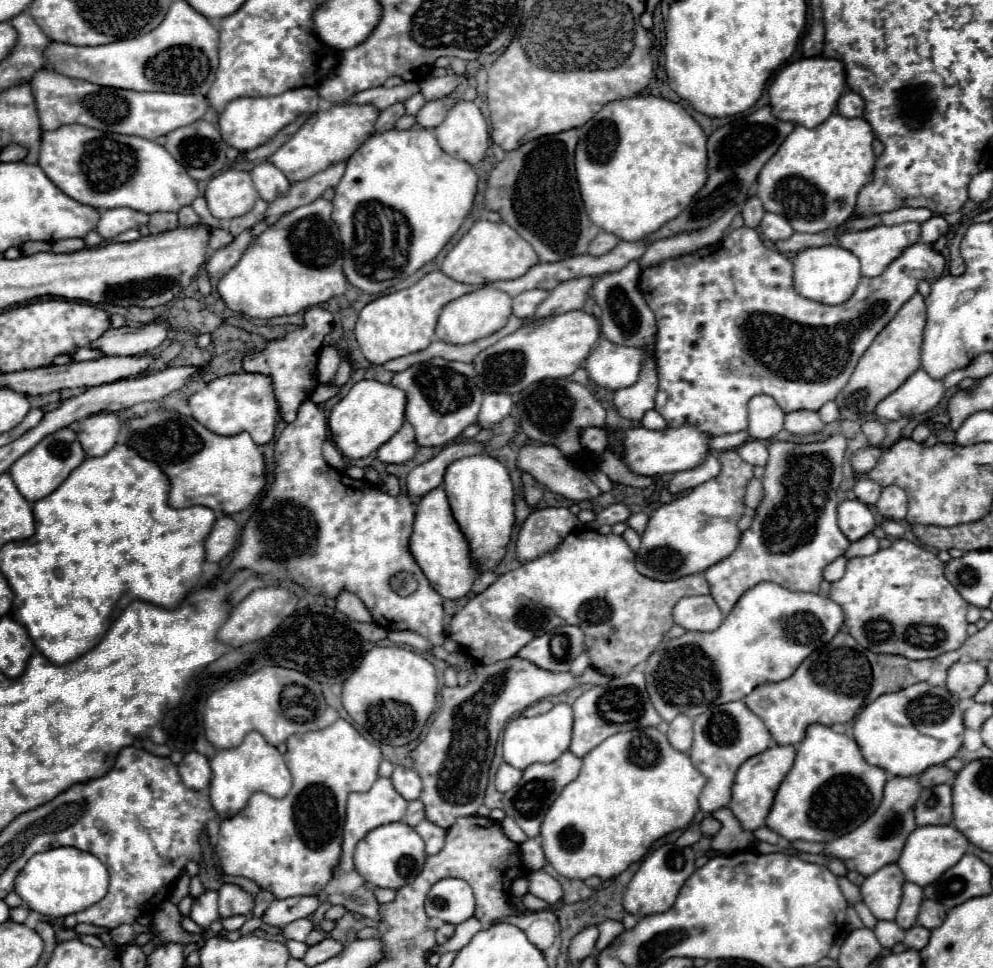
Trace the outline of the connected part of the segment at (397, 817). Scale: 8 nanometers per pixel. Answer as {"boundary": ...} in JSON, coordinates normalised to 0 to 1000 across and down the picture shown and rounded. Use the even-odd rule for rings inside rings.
{"boundary":[[[380,804],[380,808],[372,818],[355,818],[349,826],[349,847],[345,853],[345,884],[343,884],[343,893],[337,897],[337,903],[355,897],[355,878],[360,870],[368,866],[370,860],[386,851],[404,849],[408,845],[408,839],[410,839],[410,826],[406,826],[406,822],[396,814],[392,804]]]}

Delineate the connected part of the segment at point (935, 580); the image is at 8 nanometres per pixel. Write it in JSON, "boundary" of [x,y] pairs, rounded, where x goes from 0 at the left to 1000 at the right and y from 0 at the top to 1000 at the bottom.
{"boundary":[[[909,556],[899,558],[895,566],[887,566],[879,574],[857,576],[851,595],[837,603],[835,618],[849,628],[853,653],[857,653],[869,669],[883,676],[905,676],[917,682],[942,680],[950,674],[964,671],[974,659],[976,624],[952,597],[952,583],[940,570]]]}

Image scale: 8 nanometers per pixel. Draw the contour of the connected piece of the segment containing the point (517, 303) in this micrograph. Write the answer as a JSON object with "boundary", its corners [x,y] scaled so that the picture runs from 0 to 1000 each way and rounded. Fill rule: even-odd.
{"boundary":[[[531,300],[517,308],[517,324],[521,329],[533,329],[539,318],[551,308],[551,300]]]}

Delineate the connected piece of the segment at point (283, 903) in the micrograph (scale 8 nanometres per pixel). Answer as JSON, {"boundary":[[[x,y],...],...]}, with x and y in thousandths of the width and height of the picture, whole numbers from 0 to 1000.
{"boundary":[[[295,926],[289,930],[275,930],[263,950],[271,957],[289,957],[301,948],[313,946],[319,940],[319,936],[319,926]]]}

